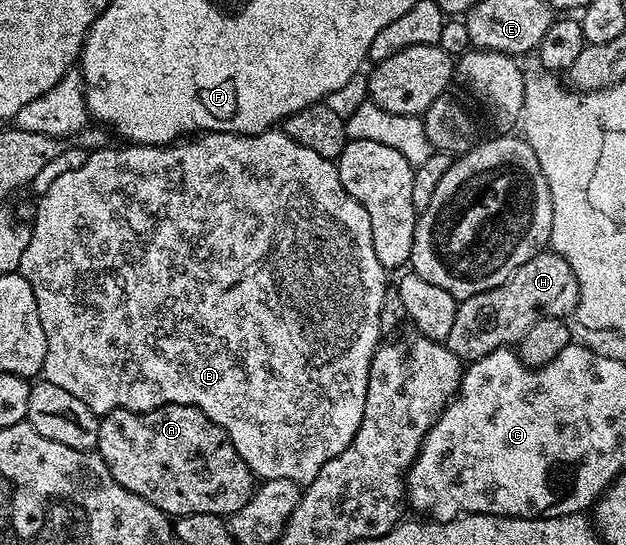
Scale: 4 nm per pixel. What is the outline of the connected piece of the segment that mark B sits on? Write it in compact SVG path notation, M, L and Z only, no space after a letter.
M281 128L265 130L261 134L202 133L200 136L193 136L188 140L181 140L168 146L121 144L118 150L113 149L92 151L81 168L59 176L51 184L51 188L48 188L45 194L40 195L39 202L41 203L37 206L37 219L31 222L33 235L27 244L27 252L23 252L19 273L27 280L27 284L31 284L31 292L35 292L35 300L39 308L39 324L43 324L43 332L47 336L44 381L59 384L59 388L71 392L71 396L79 396L79 400L83 400L83 404L87 404L87 408L91 408L98 416L110 414L112 410L154 410L171 404L194 406L228 432L231 444L235 444L239 456L248 464L250 472L258 479L266 482L291 480L298 484L307 484L315 480L315 476L319 476L319 468L327 464L327 460L339 456L339 452L343 452L343 448L351 444L355 432L359 432L359 424L363 420L363 408L367 400L367 384L373 351L377 349L383 338L379 308L383 304L383 296L387 289L387 283L385 283L387 271L375 257L375 244L371 244L371 219L367 217L367 208L363 208L363 204L359 204L359 200L352 198L347 188L343 188L334 159L319 156L319 152L311 152L311 148L303 148L303 144L295 144L295 140L291 140L291 136L287 136Z

